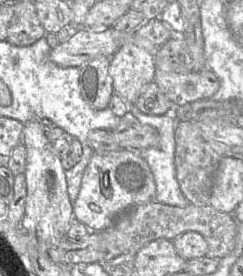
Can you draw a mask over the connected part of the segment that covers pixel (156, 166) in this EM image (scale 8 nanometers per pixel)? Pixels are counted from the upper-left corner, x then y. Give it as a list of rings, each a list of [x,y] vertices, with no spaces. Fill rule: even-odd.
[[[130,105],[131,113],[142,123],[155,128],[159,144],[142,150],[156,184],[154,200],[170,206],[187,207],[190,203],[182,193],[176,178],[175,137],[176,117],[173,112],[165,115],[148,115]]]

